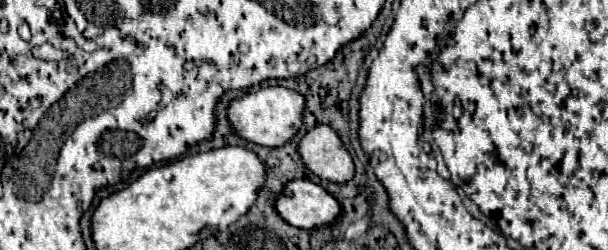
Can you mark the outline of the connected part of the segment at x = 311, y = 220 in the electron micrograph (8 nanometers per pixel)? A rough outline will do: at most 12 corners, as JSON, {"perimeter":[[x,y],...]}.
{"perimeter":[[292,180],[276,212],[308,230],[334,222],[340,206],[322,186]]}

